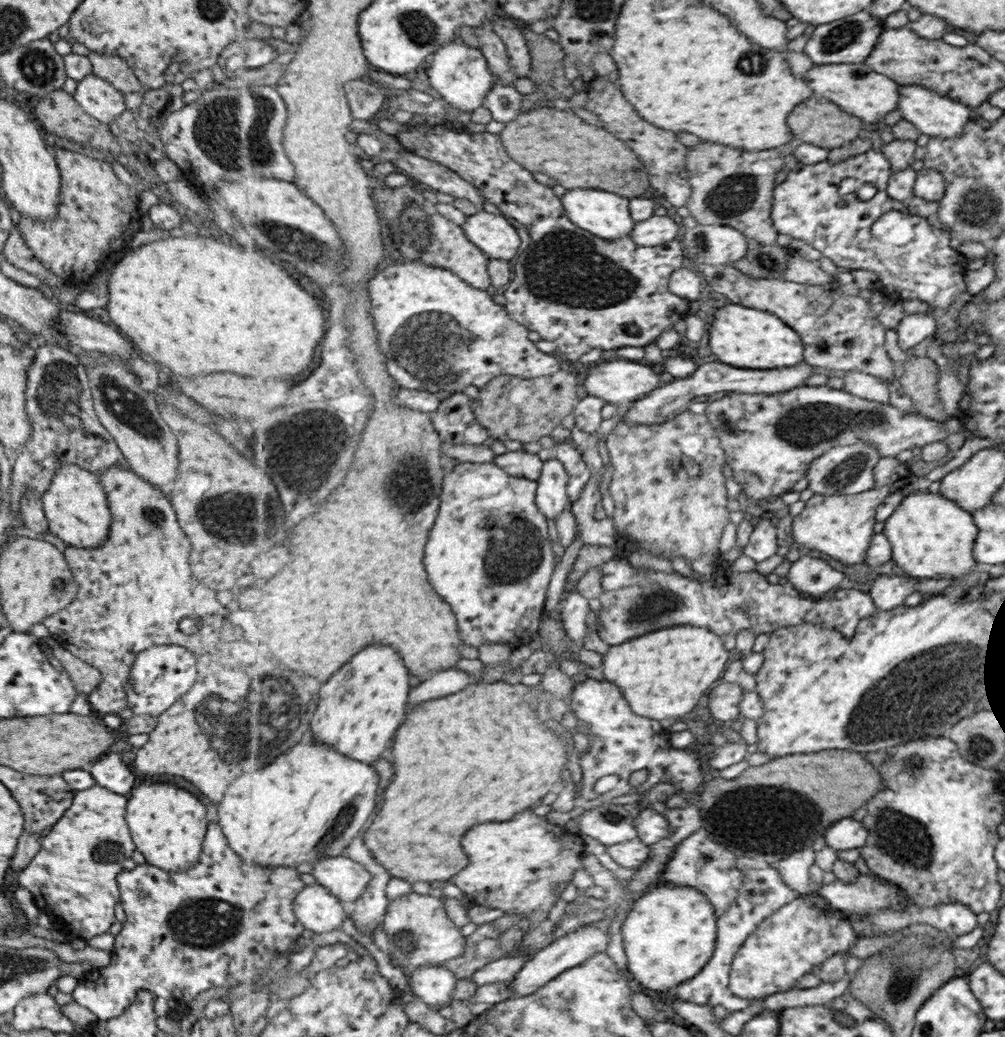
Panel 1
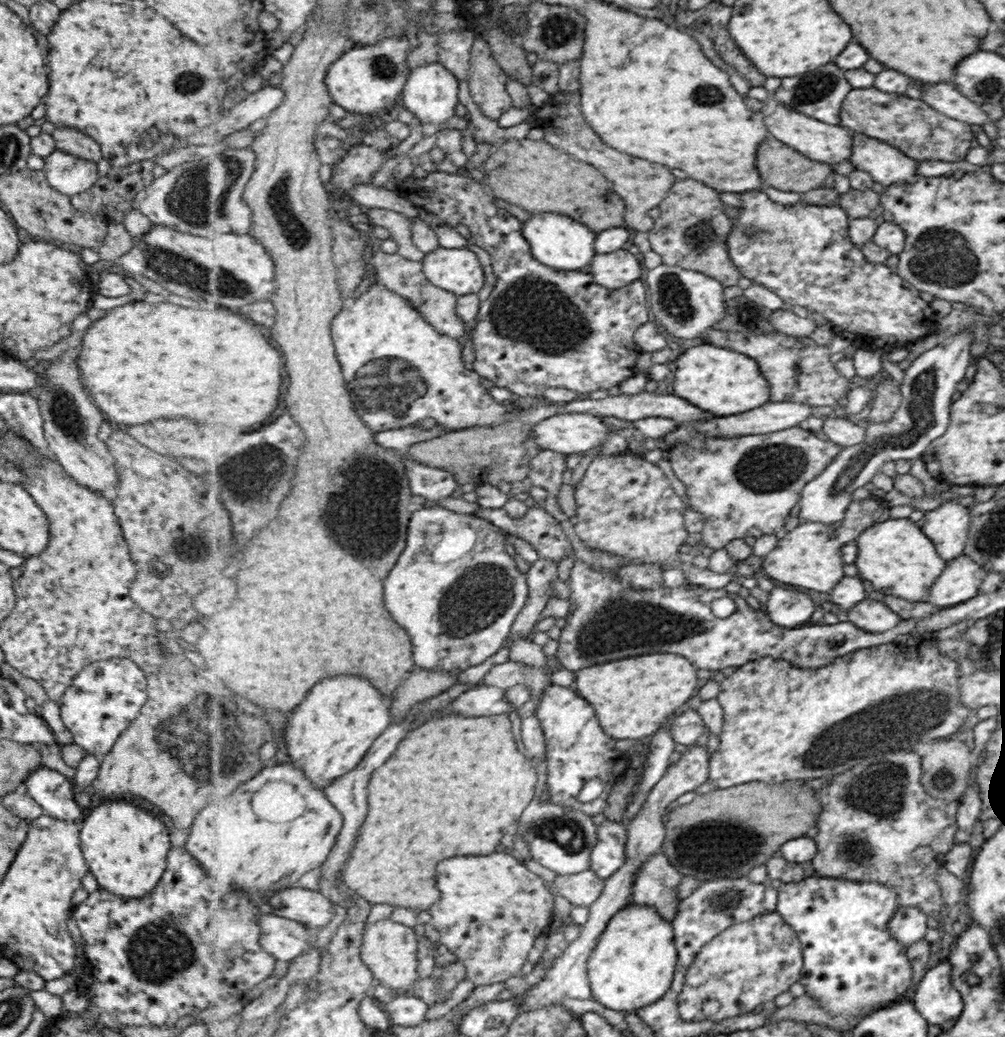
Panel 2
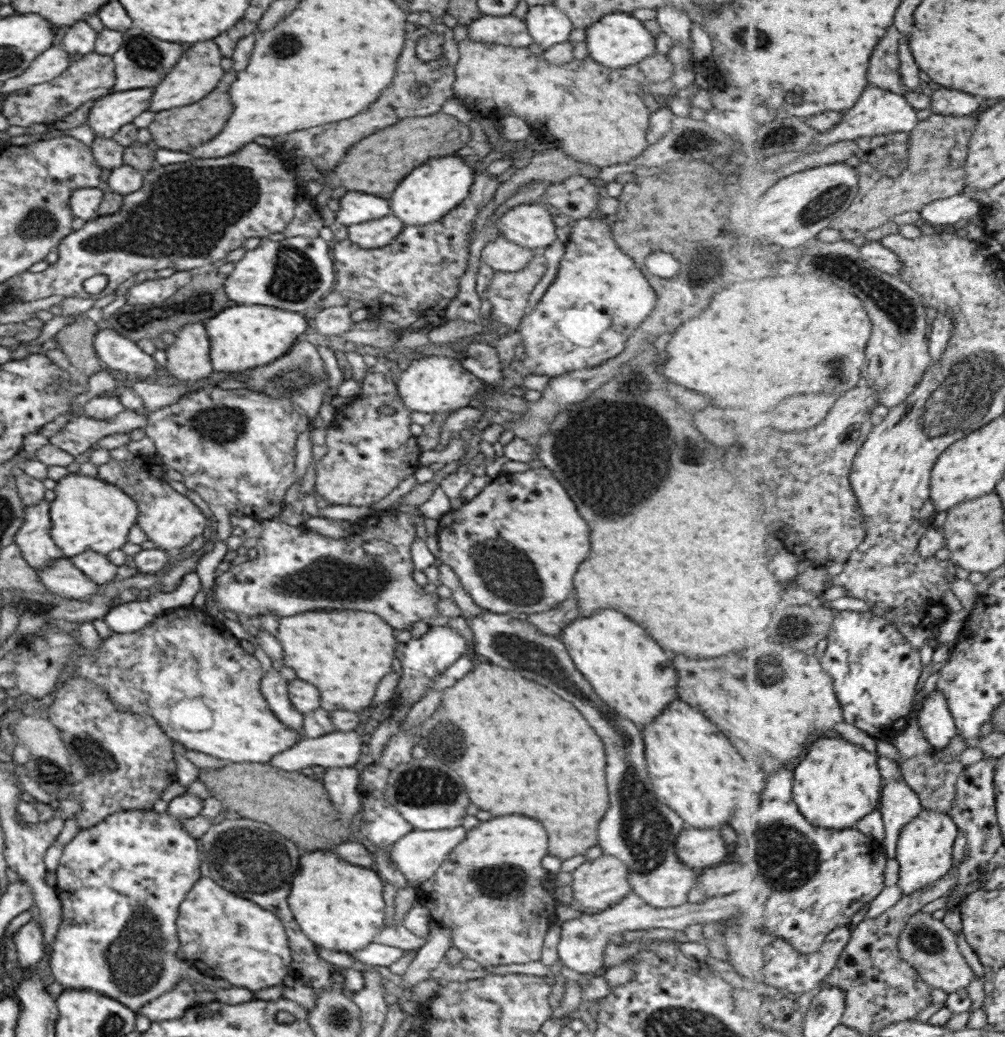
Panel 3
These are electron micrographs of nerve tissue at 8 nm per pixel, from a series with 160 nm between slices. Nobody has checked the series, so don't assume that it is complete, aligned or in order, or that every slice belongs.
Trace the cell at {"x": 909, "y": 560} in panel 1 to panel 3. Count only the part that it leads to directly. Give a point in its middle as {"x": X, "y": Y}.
{"x": 89, "y": 515}

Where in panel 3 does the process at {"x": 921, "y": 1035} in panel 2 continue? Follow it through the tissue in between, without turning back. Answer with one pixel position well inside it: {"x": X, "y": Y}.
{"x": 89, "y": 1024}

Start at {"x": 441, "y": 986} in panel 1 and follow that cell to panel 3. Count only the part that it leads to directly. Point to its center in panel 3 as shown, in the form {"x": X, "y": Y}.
{"x": 580, "y": 949}

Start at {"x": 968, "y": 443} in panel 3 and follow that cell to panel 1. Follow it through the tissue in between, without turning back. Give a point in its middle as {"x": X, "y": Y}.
{"x": 75, "y": 507}

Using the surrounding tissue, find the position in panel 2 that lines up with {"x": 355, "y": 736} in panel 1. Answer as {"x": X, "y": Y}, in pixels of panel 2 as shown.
{"x": 327, "y": 777}

